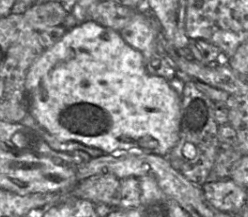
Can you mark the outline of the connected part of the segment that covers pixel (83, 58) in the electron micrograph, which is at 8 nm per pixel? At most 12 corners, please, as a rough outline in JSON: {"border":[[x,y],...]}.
{"border":[[88,20],[31,64],[62,142],[165,157],[181,97]]}

